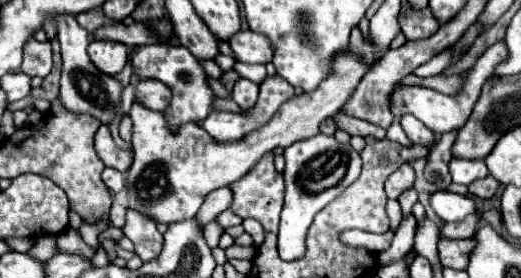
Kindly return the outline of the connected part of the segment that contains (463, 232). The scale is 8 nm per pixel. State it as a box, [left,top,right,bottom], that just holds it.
[440,210,482,238]

